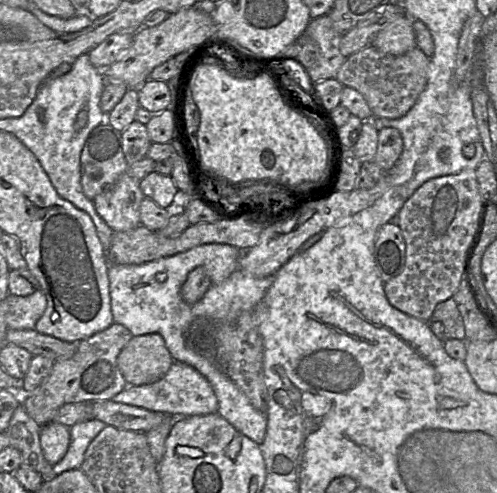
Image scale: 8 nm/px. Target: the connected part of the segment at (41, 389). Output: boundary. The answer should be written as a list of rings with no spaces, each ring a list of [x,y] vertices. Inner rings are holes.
[[[114,322],[108,328],[78,342],[75,354],[68,359],[55,360],[49,376],[34,391],[21,394],[27,414],[43,427],[65,404],[111,400],[127,386],[118,367],[118,355],[133,337],[123,325]]]

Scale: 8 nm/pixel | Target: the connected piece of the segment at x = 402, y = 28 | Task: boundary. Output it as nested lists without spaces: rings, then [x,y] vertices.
[[[405,14],[378,32],[370,45],[388,54],[402,55],[417,47],[412,24],[411,17]]]

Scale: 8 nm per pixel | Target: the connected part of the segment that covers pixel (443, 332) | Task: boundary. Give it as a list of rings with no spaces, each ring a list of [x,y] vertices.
[[[452,298],[436,305],[427,324],[442,342],[448,339],[466,339],[462,316]]]

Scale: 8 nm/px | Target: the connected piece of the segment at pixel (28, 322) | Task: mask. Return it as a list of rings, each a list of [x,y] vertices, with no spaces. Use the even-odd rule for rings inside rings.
[[[36,290],[27,296],[12,298],[10,310],[6,314],[8,329],[35,329],[46,307],[47,299],[42,290]]]

